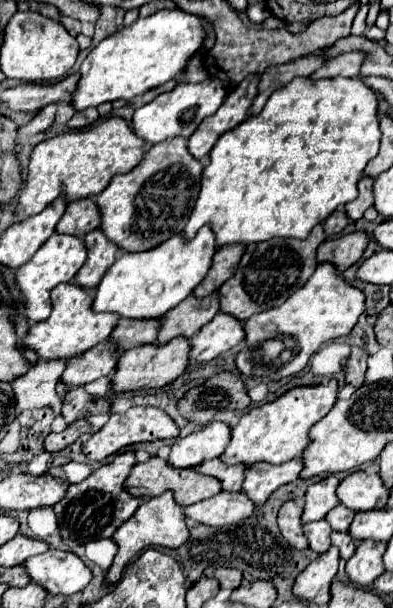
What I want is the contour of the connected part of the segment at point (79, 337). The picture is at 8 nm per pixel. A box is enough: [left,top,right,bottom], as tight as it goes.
[21,284,119,360]

